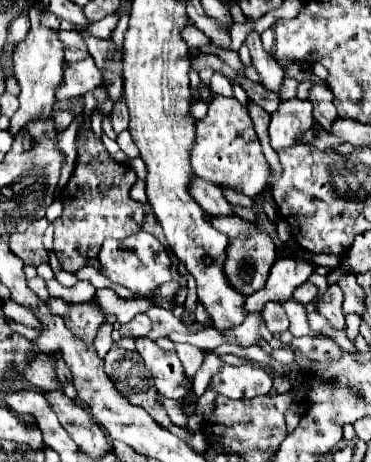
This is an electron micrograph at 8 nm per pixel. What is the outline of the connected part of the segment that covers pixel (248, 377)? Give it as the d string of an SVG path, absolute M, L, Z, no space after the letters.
M223 365L219 369L219 375L215 373L205 395L197 403L197 415L203 419L209 417L209 409L213 409L213 397L217 393L229 397L229 399L251 399L266 395L273 385L273 379L257 367L251 365Z

